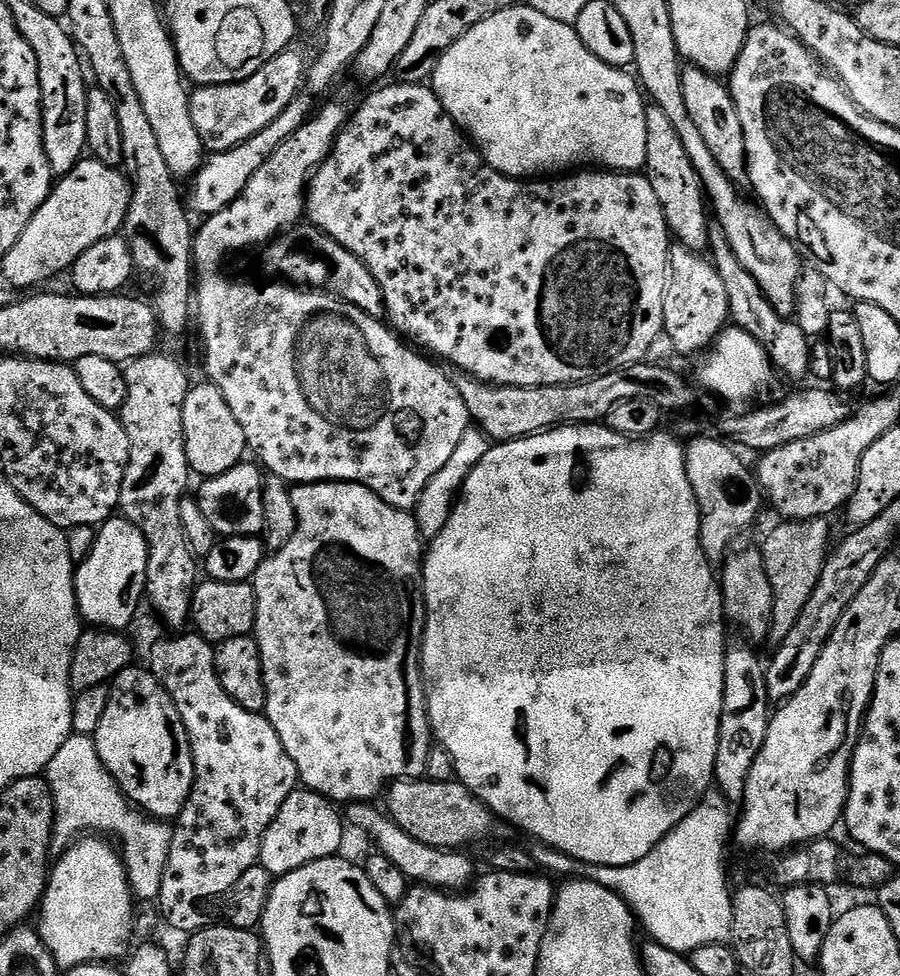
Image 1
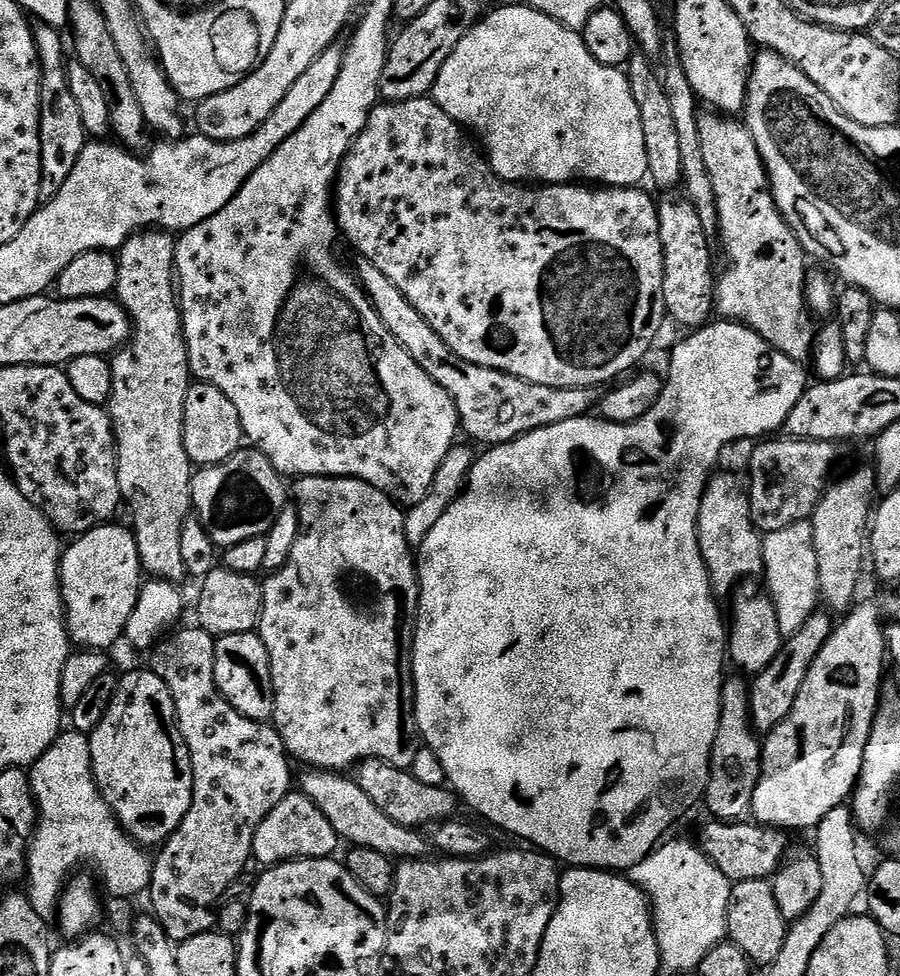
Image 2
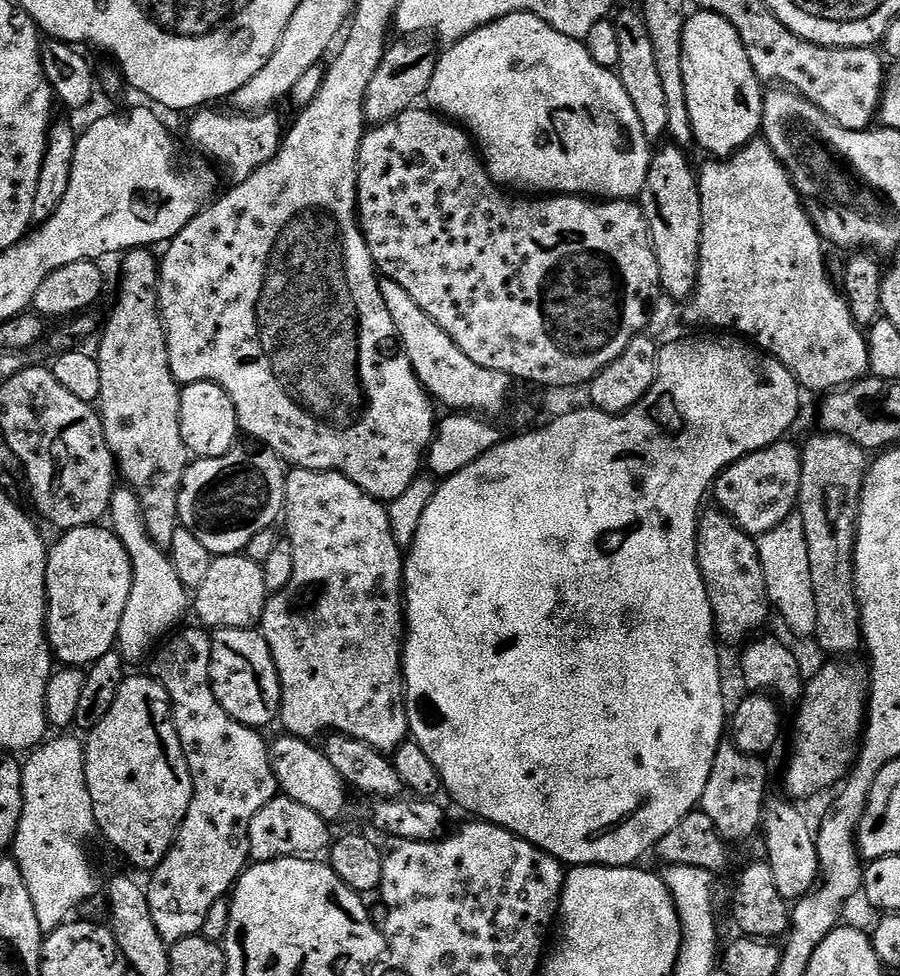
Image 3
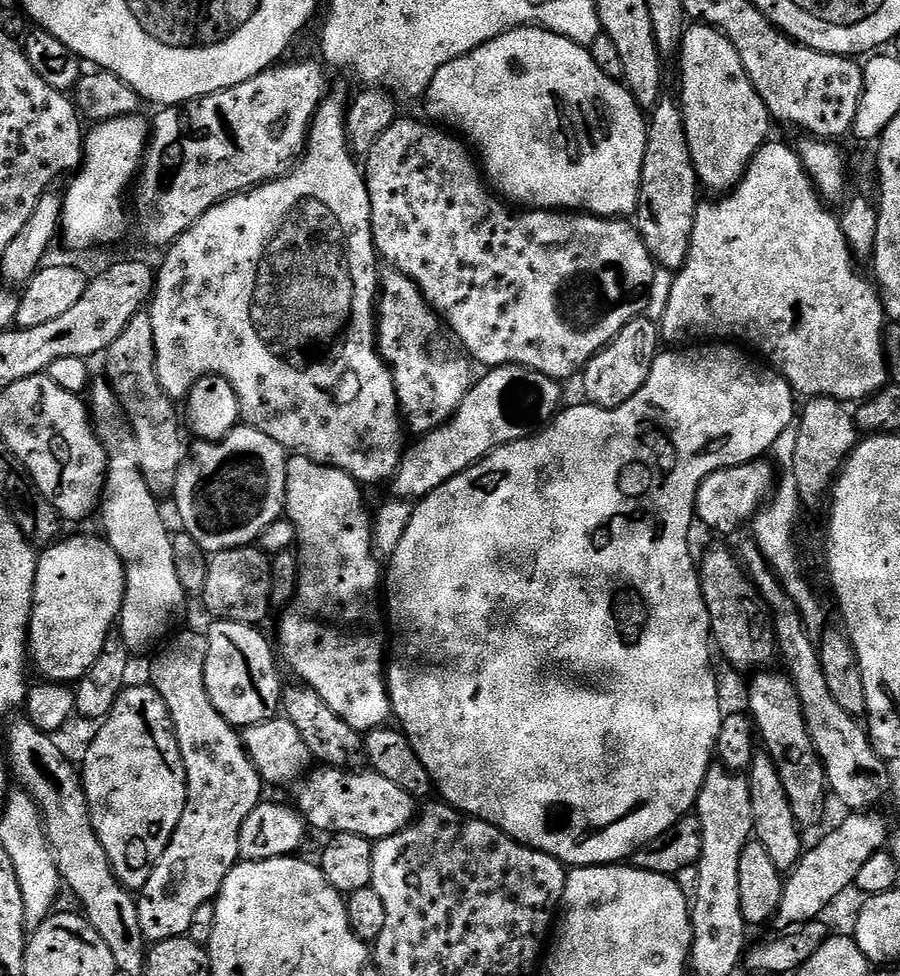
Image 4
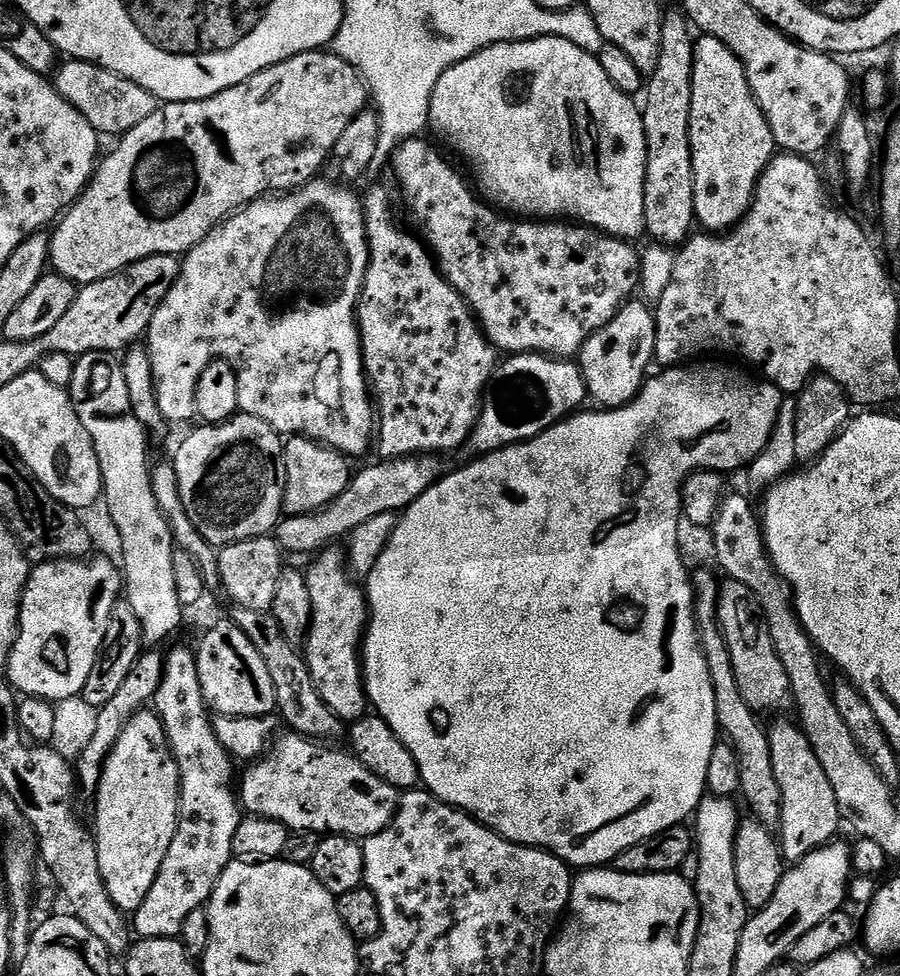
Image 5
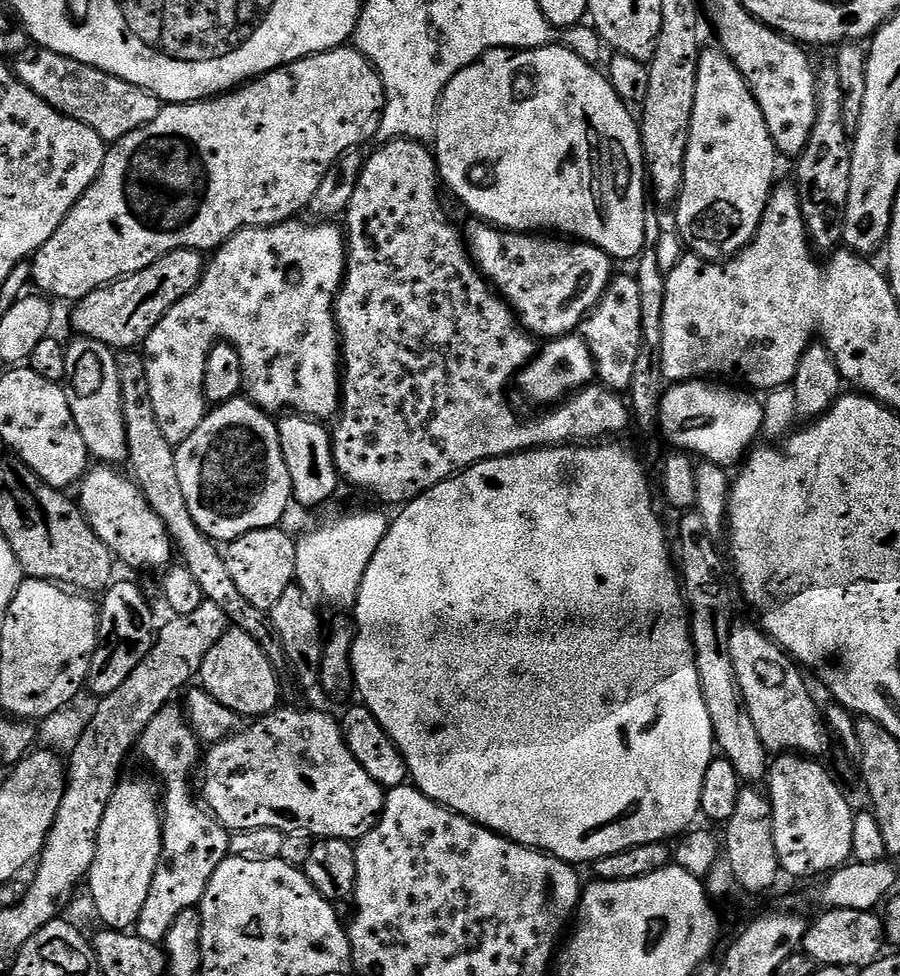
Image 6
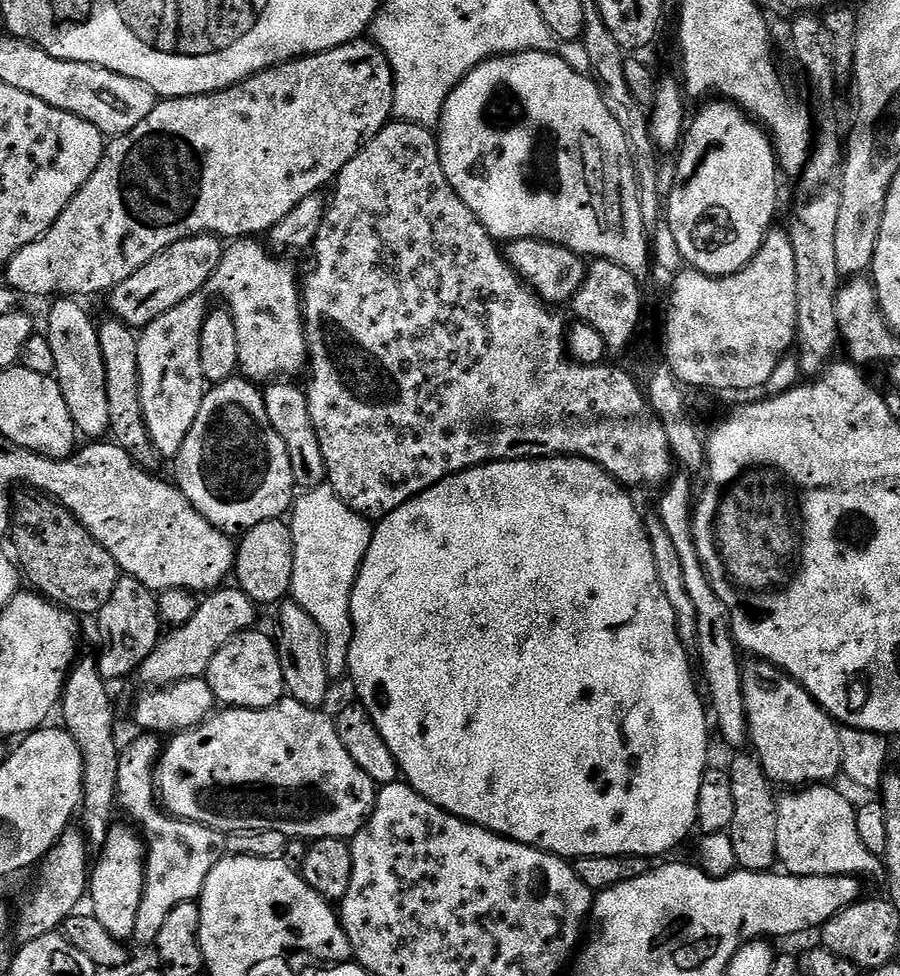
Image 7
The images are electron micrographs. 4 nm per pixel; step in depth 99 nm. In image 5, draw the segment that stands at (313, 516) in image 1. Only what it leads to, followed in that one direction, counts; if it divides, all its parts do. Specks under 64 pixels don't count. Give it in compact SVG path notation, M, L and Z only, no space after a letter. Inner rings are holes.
M293 436L284 440L284 512L307 514L319 512L328 507L337 496L346 490L352 479L353 469L348 469L349 461L341 452L317 444L305 436ZM339 547L323 549L311 561L313 564L306 568L312 621L308 635L304 637L302 651L314 686L318 694L322 694L326 706L330 706L330 710L341 720L355 722L364 718L370 708L368 696L364 693L362 667L362 641L368 627L368 601L365 589L355 584L357 581L346 567L345 553L336 548Z

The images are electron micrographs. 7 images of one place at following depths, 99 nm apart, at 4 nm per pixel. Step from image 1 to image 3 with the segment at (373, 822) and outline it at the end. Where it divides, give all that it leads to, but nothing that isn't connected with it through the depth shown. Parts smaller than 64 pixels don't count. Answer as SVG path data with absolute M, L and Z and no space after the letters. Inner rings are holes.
M280 734L275 741L271 741L268 753L272 759L272 769L276 775L276 783L279 791L283 795L289 796L294 802L302 802L302 806L310 806L310 810L314 810L314 814L318 814L323 820L335 822L340 815L348 808L348 795L350 789L345 784L342 774L338 774L338 770L334 770L334 765L330 763L330 758L326 758L326 754L319 747L315 748L315 743L303 740L297 736Z

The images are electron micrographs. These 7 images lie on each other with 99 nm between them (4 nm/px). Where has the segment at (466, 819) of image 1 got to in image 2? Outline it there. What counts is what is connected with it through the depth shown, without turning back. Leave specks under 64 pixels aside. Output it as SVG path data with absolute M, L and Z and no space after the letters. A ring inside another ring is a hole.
M361 760L354 769L354 779L362 794L370 797L370 802L374 802L374 806L378 806L386 818L394 818L394 822L407 828L424 830L424 827L427 829L457 815L458 797L455 792L444 786L426 786L418 782L411 771L395 768L384 760Z

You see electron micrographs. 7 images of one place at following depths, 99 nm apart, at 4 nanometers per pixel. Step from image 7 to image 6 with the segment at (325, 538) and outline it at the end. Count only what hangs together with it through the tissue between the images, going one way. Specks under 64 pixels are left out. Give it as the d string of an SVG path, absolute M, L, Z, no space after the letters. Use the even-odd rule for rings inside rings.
M356 512L353 516L328 520L318 525L313 532L299 537L296 540L295 583L317 605L355 609L366 566L370 566L374 550L382 546L382 538L386 538L389 523L389 517L384 517L380 512Z

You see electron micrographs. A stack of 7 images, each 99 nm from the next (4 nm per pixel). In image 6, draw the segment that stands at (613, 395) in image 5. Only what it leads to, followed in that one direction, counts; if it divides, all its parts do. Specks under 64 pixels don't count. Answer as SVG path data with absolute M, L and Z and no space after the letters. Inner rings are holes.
M613 275L608 289L595 308L585 316L578 332L583 336L586 346L590 346L596 367L596 380L614 392L627 393L633 381L639 346L642 345L641 295L635 275Z

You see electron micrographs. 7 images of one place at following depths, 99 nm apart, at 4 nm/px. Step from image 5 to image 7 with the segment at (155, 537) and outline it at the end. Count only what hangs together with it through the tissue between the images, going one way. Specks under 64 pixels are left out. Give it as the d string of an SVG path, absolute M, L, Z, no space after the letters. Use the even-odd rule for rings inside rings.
M58 298L53 301L53 304L48 314L46 335L50 346L53 347L56 381L59 382L59 389L62 390L62 396L70 409L71 417L74 418L77 431L83 437L85 435L85 439L101 439L109 433L110 410L107 405L105 363L102 359L101 343L98 342L97 323L79 305L81 303L77 299Z

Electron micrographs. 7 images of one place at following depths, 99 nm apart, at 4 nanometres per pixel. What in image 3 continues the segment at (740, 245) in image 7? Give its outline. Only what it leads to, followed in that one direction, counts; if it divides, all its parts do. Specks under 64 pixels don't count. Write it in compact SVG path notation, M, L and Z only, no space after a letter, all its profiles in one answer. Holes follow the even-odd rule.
M696 10L689 15L682 30L682 82L686 82L686 110L690 110L696 144L702 151L708 152L704 154L712 158L732 156L761 135L766 92L760 89L763 88L762 81L754 74L750 58L746 58L746 46L742 46L738 30L734 30L734 26L730 26L722 14Z

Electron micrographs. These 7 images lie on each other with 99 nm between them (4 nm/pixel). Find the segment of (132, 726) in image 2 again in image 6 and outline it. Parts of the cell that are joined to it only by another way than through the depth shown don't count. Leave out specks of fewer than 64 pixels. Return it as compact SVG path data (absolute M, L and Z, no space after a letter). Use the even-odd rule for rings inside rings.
M121 779L106 806L102 826L98 826L98 850L94 850L86 892L96 907L95 919L114 932L135 929L162 854L162 804L149 780Z

